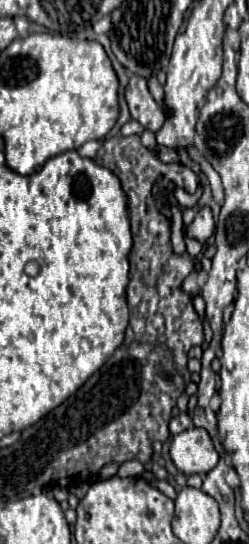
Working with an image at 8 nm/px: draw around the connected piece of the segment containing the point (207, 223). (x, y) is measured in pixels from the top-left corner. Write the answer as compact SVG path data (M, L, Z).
M203 207L203 209L195 215L193 223L189 225L187 235L191 235L191 237L199 239L201 243L205 243L205 241L213 235L213 231L215 231L215 221L213 221L211 209L209 209L209 207Z

